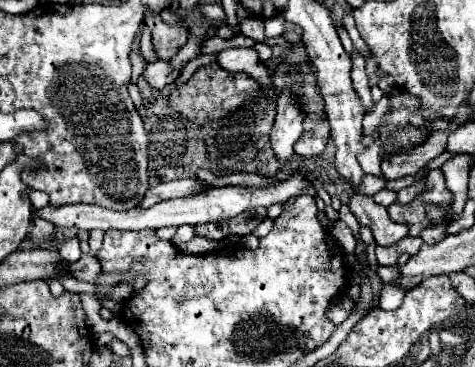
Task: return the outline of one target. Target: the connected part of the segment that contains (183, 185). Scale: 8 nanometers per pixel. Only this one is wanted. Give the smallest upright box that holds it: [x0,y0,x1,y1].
[140,179,200,209]

